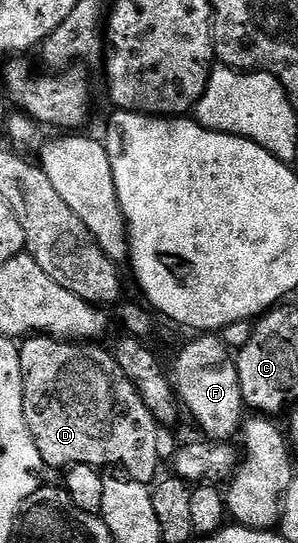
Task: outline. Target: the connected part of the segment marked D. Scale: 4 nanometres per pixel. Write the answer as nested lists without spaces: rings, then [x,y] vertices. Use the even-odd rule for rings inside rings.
[[[34,334],[20,345],[23,410],[31,438],[35,438],[35,446],[39,446],[39,454],[50,469],[68,470],[75,464],[86,464],[102,470],[113,468],[109,470],[120,470],[135,482],[152,485],[158,479],[157,463],[161,460],[157,419],[151,410],[147,410],[131,378],[123,374],[123,366],[119,366],[117,357],[112,351],[105,349],[104,352],[101,346],[97,342],[57,340],[44,334]]]

